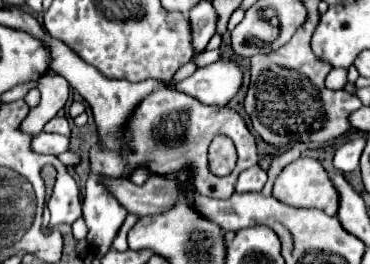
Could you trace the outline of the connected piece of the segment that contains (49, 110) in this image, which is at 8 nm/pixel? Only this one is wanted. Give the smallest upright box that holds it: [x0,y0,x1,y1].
[23,76,69,134]

